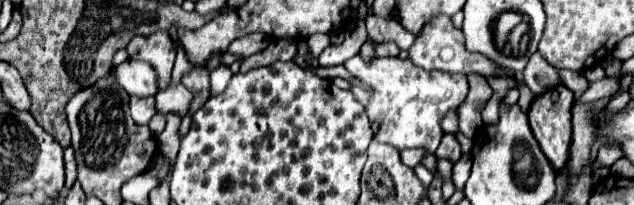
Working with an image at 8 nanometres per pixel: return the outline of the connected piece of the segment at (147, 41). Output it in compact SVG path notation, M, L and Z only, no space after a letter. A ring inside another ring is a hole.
M156 32L150 36L136 36L132 38L132 42L128 44L128 54L132 60L144 60L150 62L156 72L158 72L158 80L160 80L160 88L166 88L170 82L170 74L172 74L172 66L174 66L174 58L176 58L176 50L174 50L174 42L168 36L168 32Z

